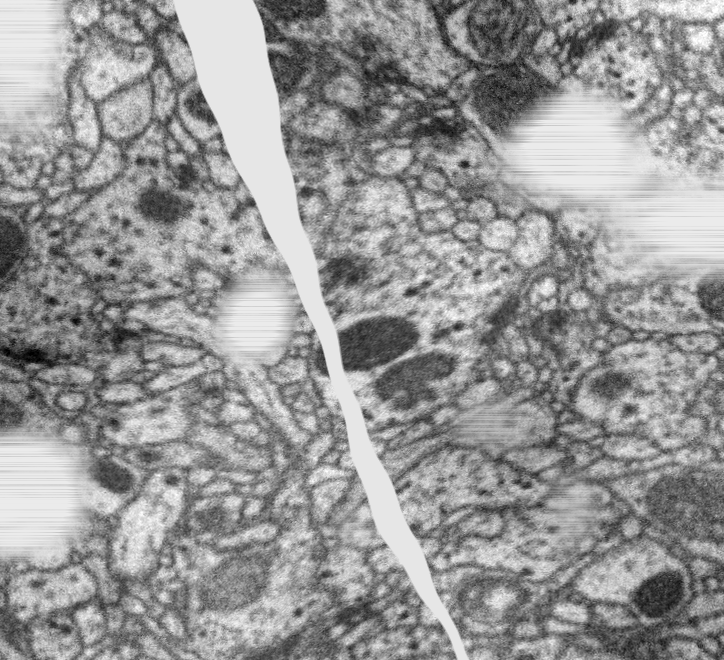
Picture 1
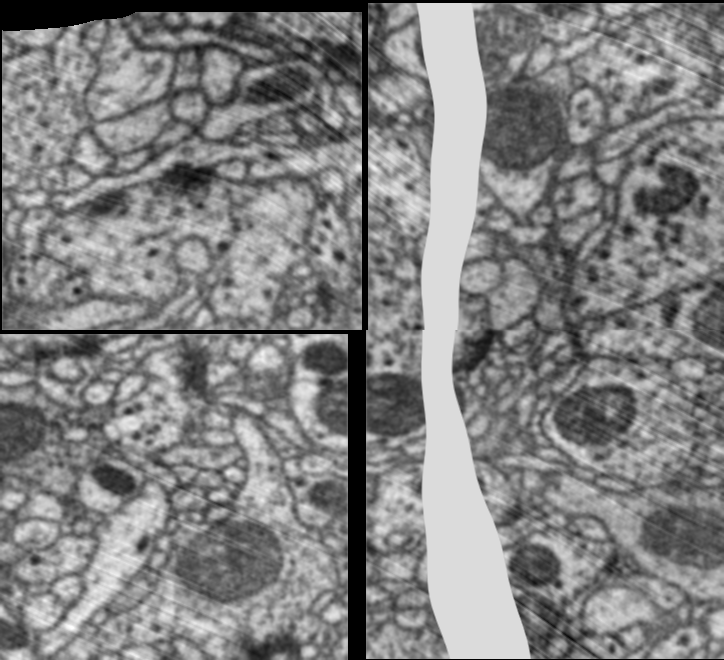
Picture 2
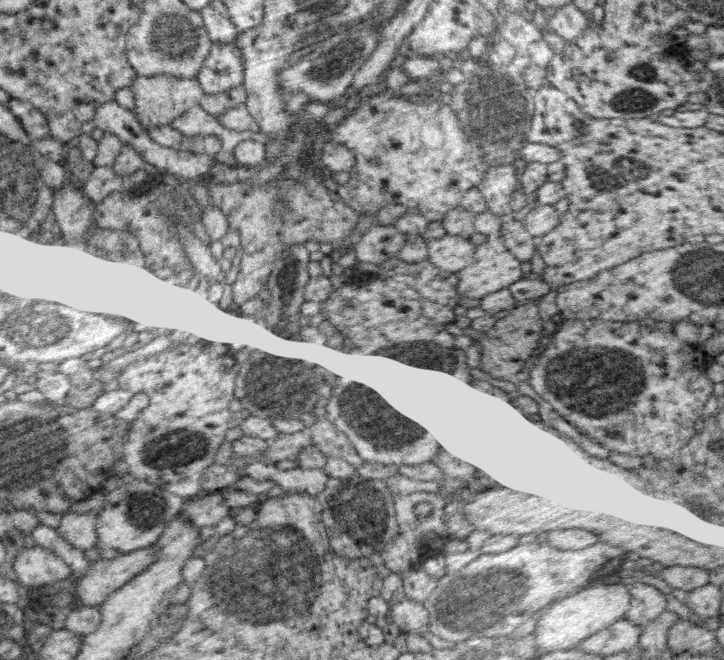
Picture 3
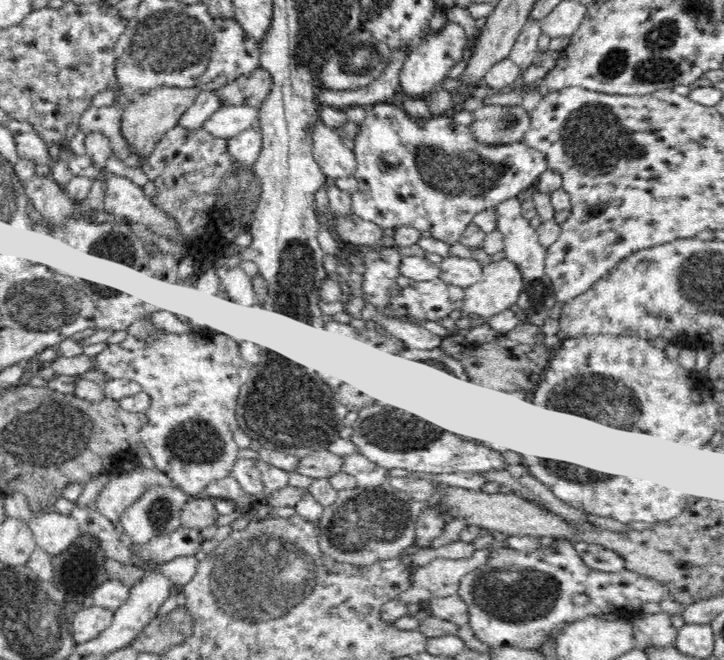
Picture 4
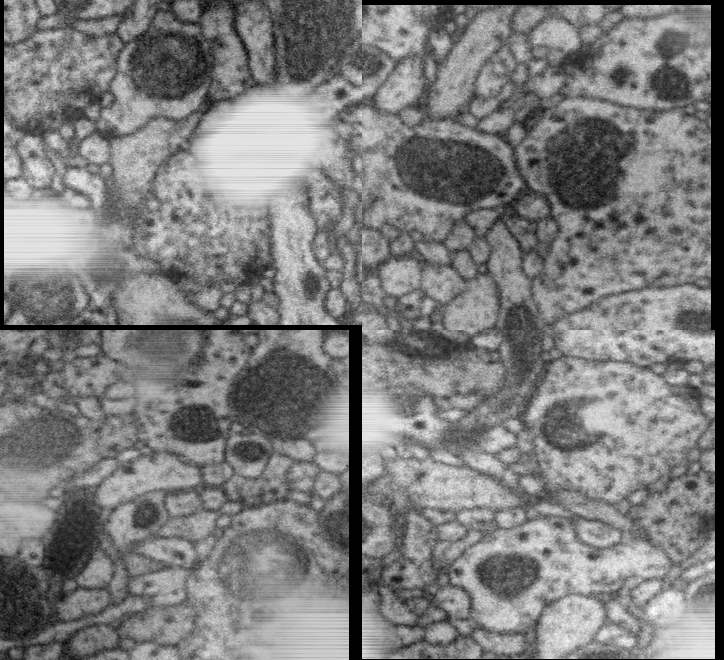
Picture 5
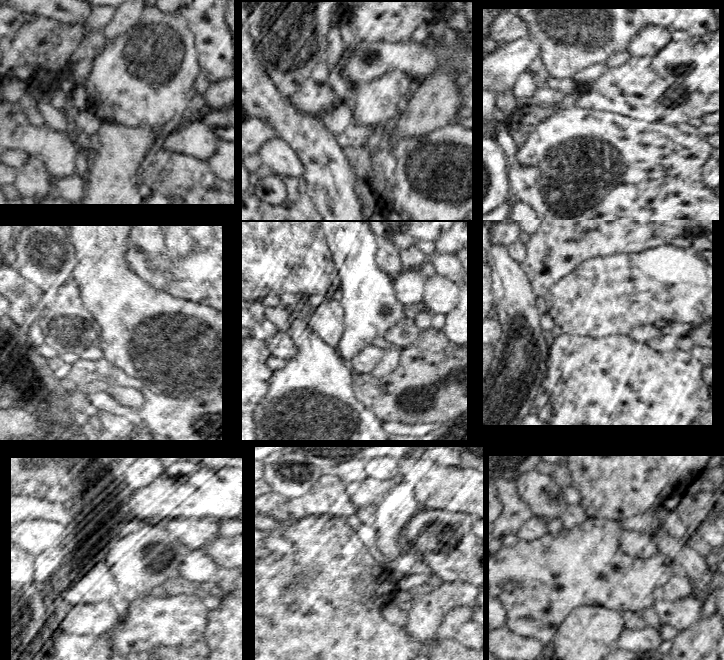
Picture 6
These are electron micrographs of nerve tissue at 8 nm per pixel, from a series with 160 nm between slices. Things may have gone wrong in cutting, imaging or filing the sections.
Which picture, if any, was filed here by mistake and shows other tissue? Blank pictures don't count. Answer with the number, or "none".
none

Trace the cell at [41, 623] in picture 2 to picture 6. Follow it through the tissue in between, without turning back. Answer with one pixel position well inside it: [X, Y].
[97, 618]

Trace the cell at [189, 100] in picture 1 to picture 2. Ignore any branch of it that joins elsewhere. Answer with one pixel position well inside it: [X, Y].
[262, 90]

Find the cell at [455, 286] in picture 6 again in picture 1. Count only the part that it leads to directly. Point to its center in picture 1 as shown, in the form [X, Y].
[502, 233]

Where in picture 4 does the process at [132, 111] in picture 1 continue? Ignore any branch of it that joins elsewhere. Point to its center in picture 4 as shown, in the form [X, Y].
[146, 121]

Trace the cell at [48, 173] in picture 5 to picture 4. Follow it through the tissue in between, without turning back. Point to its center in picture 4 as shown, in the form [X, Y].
[30, 145]

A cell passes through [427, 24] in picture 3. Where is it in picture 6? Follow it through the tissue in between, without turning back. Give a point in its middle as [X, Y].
[375, 102]

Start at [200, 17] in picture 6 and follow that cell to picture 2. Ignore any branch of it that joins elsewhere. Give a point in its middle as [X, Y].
[190, 105]

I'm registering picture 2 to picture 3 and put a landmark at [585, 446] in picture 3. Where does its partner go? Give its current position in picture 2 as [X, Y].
[588, 483]

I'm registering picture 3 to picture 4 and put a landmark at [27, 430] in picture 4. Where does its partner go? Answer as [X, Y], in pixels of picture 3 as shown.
[7, 456]

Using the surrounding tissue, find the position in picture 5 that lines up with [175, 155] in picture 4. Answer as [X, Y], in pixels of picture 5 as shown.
[172, 174]

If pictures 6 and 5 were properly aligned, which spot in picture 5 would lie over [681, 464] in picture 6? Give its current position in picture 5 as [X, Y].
[659, 464]

